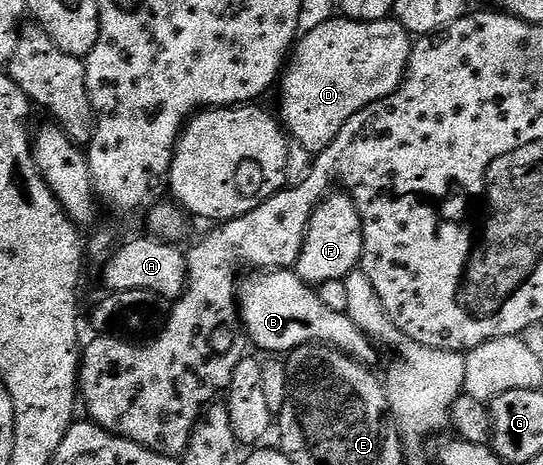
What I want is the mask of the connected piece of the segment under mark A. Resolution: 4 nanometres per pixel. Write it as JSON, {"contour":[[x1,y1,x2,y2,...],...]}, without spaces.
{"contour":[[150,238,151,240,131,240,128,244,120,243,116,251,106,257,103,268,103,284,108,293,124,292,125,290,145,290,151,292,160,301,174,302,183,295,187,287,187,257,184,249,174,248,174,243,163,238]]}

